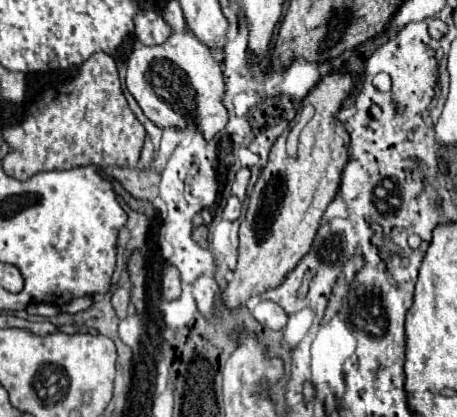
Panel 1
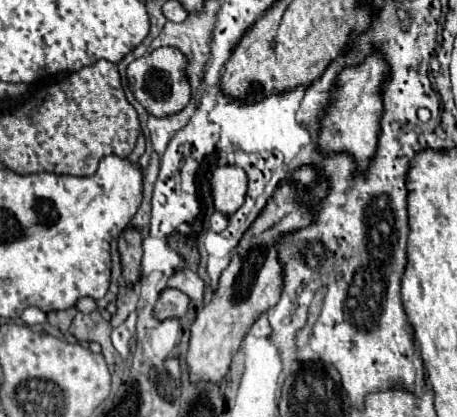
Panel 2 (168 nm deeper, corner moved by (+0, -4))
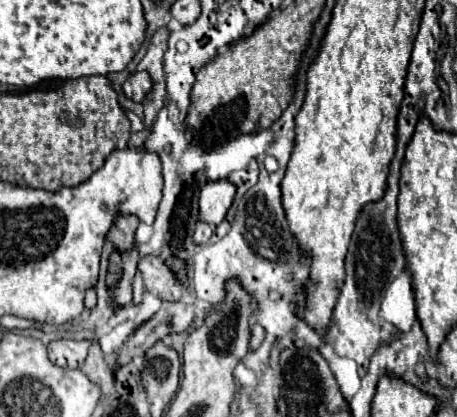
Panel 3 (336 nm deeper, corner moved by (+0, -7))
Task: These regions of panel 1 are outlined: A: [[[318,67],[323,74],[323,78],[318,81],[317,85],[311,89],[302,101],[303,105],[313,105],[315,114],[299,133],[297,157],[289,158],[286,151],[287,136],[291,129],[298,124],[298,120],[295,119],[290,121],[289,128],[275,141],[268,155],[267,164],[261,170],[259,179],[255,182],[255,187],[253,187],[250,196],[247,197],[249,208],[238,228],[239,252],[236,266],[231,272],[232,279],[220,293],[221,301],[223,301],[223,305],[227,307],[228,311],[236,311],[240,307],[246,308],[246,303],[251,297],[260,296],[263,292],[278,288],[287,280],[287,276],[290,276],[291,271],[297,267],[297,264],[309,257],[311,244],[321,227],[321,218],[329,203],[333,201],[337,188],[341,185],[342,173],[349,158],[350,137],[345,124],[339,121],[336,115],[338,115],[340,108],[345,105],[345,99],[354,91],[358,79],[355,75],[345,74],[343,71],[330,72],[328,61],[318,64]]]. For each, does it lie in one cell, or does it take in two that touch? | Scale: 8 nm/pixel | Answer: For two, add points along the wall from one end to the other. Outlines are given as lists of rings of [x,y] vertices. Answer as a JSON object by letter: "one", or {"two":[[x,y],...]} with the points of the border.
{"A":"one"}

